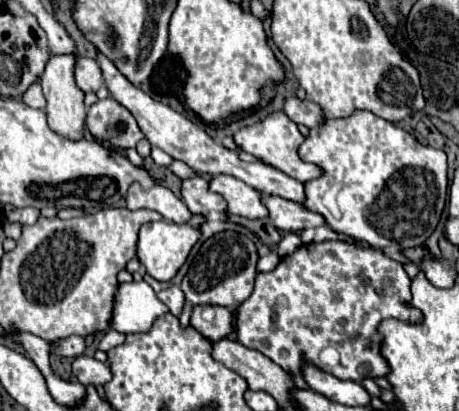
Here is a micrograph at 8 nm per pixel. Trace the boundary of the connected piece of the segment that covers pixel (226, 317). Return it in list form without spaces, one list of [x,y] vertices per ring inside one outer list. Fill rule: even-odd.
[[[195,306],[191,314],[191,326],[197,328],[209,340],[223,340],[235,330],[235,314],[229,308],[211,306],[211,320],[205,318],[205,306]]]

